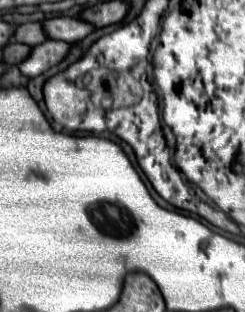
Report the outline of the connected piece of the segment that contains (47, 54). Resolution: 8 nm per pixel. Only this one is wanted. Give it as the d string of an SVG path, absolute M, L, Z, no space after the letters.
M46 40L38 46L34 46L28 54L28 58L18 66L20 72L28 78L34 78L38 74L42 74L44 70L48 70L50 66L58 64L66 52L68 52L70 44L68 42L60 42L60 40Z

